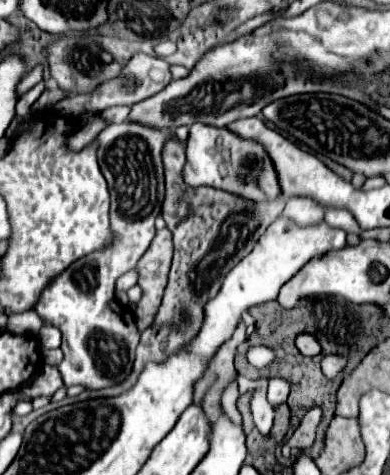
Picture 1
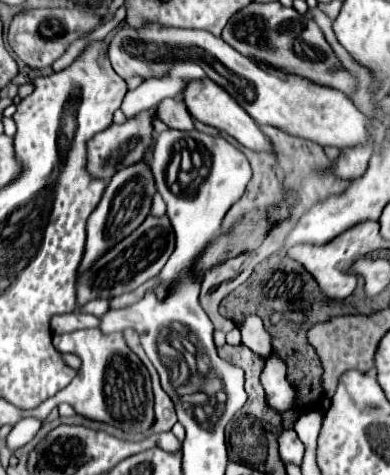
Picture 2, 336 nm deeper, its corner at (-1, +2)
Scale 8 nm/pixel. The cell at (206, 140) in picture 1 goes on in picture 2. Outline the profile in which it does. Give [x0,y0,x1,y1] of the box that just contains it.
[156,98,194,130]

